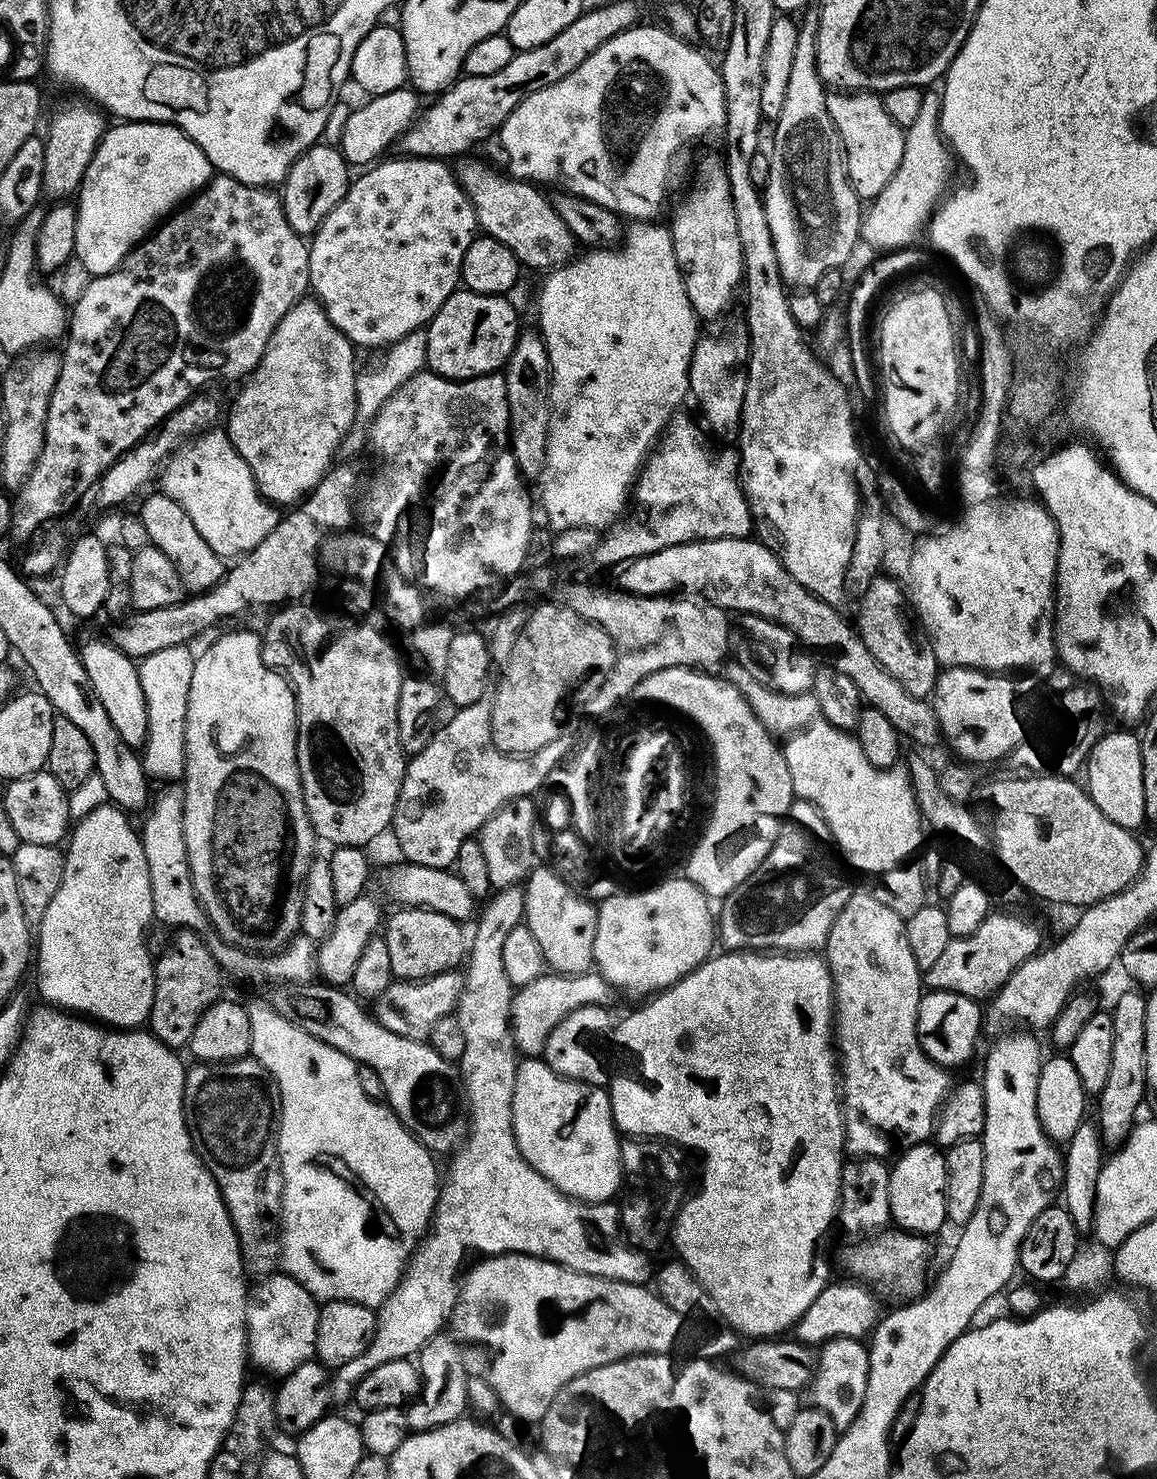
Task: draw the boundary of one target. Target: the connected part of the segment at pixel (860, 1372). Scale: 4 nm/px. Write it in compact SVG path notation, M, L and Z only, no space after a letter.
M839 1336L830 1338L819 1345L815 1353L815 1368L812 1371L811 1383L806 1388L811 1407L822 1410L834 1422L837 1430L848 1428L858 1418L858 1410L862 1410L862 1401L866 1399L866 1378L870 1378L870 1358L868 1357L869 1345L863 1339L854 1336Z

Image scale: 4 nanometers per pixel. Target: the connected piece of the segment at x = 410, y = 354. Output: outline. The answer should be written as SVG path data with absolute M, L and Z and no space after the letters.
M421 330L406 334L406 338L398 338L398 342L389 344L380 364L373 368L357 371L356 373L356 410L354 421L356 424L347 425L348 434L344 441L340 443L339 455L344 458L356 458L363 448L369 443L372 434L372 424L376 420L376 415L382 410L384 403L403 386L414 374L425 371L428 359L426 358L426 338L427 331Z

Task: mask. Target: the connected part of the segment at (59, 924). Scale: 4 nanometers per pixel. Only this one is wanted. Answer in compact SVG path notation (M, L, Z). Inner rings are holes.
M105 802L90 810L90 814L79 817L67 837L66 851L64 855L64 873L57 892L50 898L46 906L44 917L38 927L40 933L40 953L35 953L34 968L40 971L40 996L45 1005L59 1008L69 1014L79 1014L85 1018L91 1018L104 1026L111 1026L117 1030L136 1030L147 1021L150 1014L150 1006L154 1006L154 978L156 966L153 953L148 953L148 944L144 941L144 935L148 932L148 923L153 923L152 895L150 894L150 870L146 866L146 850L140 841L140 833L128 821L129 813L125 809L112 802Z

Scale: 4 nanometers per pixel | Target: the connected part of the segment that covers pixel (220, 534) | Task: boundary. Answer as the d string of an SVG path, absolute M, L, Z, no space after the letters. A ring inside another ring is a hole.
M209 430L180 445L178 451L163 465L162 475L159 477L163 495L169 501L182 506L184 515L194 522L194 530L203 538L204 544L214 554L221 558L239 558L252 552L270 534L274 520L268 517L269 501L264 498L252 476L248 463L241 458L238 450L232 445L227 431Z

